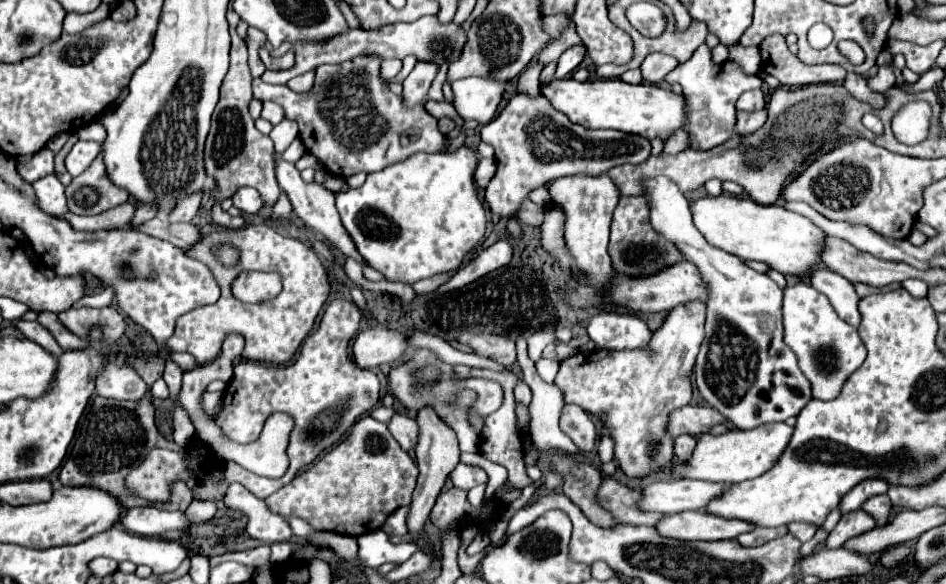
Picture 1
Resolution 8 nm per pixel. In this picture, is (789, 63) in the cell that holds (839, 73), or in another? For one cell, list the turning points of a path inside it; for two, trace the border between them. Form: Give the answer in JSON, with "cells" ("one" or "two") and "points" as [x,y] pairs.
{"cells":"one","points":[[793,66]]}

